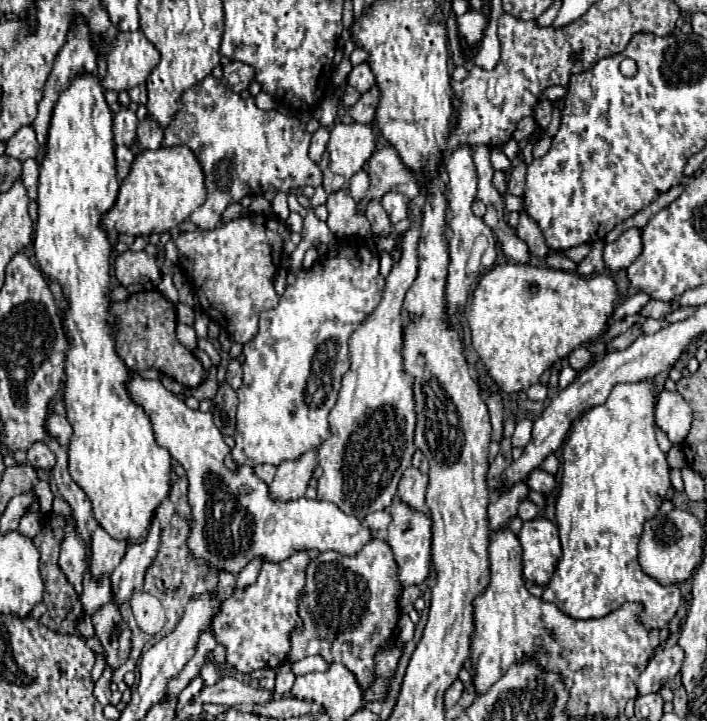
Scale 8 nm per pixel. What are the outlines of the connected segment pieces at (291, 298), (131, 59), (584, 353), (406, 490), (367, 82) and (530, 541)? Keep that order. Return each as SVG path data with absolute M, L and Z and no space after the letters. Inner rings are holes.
M356 239L356 241L350 241L350 243L340 243L338 251L334 257L330 259L324 259L320 263L314 263L310 269L304 269L298 273L296 277L296 283L286 287L284 295L280 297L280 303L276 309L268 309L268 311L262 311L260 315L260 329L258 333L254 335L254 339L250 339L246 345L244 345L244 379L242 379L242 387L236 391L238 393L238 413L236 413L236 435L234 435L234 449L230 451L230 465L232 463L240 463L240 465L260 465L260 463L268 463L268 465L280 465L282 461L286 459L296 459L300 455L304 455L306 451L318 447L318 443L326 441L330 437L330 429L328 429L328 413L330 409L336 405L336 399L338 399L338 391L340 391L340 383L342 383L342 375L350 369L350 349L348 349L348 339L350 335L358 329L358 323L362 323L362 319L366 319L366 315L370 311L374 311L374 307L378 305L378 299L382 299L382 283L384 283L384 277L380 275L378 271L378 255L372 247L372 243L364 243L362 239Z
M138 29L120 33L106 59L108 75L102 80L103 88L106 91L124 91L146 81L150 71L158 65L160 53Z
M580 345L580 347L576 347L576 349L574 349L574 351L568 355L566 363L568 363L568 365L574 369L574 371L582 371L582 369L588 365L590 357L592 357L590 349L588 349L586 345Z
M408 467L400 479L398 497L416 511L426 513L426 483L428 475L420 473L420 469L416 467Z
M360 63L360 65L352 67L352 71L348 75L348 85L356 87L360 93L366 93L374 83L376 83L374 73L370 71L370 67L366 63Z
M536 517L524 522L518 535L522 545L522 575L524 579L546 585L560 557L558 529L548 519Z

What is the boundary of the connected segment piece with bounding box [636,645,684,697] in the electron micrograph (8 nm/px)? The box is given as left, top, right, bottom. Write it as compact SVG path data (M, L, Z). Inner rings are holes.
M680 645L656 649L654 657L648 661L646 669L638 677L636 687L640 697L648 693L656 693L666 681L676 677L682 669L682 663L684 663L684 651Z

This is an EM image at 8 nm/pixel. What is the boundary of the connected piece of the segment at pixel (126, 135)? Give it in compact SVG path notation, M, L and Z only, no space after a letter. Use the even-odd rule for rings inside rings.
M122 109L114 115L114 141L116 145L126 145L132 147L134 145L134 137L136 137L136 127L138 127L138 119L136 113L130 109Z

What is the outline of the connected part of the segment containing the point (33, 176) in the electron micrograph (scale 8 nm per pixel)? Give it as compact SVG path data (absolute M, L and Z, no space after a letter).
M26 159L24 161L22 183L24 183L26 191L28 191L28 197L36 199L36 193L38 193L38 161L36 159Z

